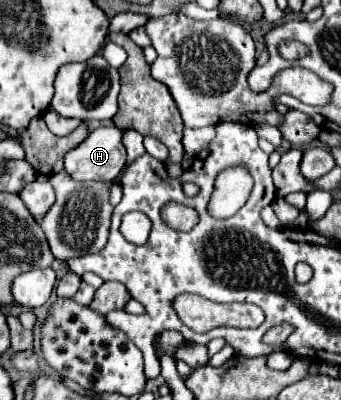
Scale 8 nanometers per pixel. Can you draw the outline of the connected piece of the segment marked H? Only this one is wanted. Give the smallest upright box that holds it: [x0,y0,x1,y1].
[65,126,125,182]

